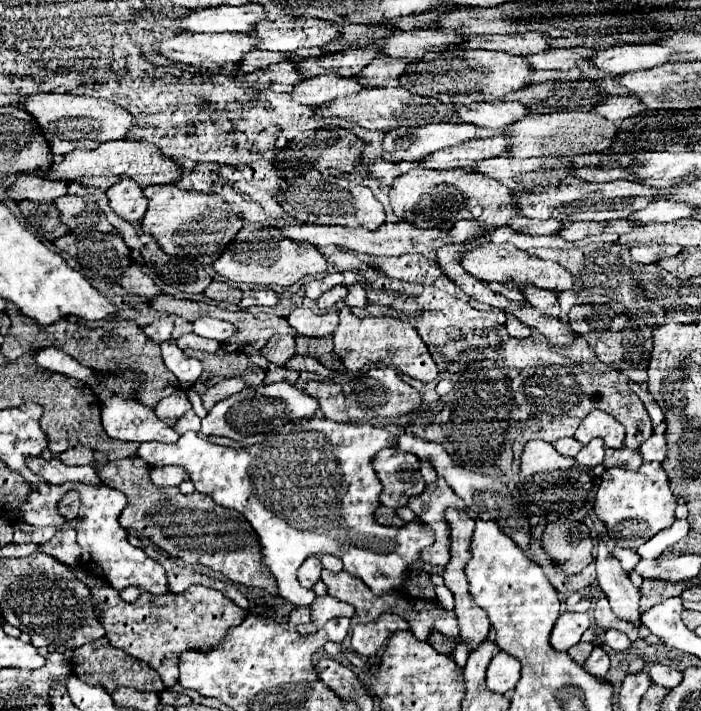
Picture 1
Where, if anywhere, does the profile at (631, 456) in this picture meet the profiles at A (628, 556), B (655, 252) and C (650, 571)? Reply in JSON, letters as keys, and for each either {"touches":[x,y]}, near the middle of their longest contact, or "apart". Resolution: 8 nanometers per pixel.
{"A":"apart","B":"apart","C":"apart"}

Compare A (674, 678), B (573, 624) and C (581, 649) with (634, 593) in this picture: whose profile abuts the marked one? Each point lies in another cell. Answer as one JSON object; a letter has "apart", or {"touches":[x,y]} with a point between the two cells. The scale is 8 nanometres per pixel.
{"A":"apart","B":"apart","C":"apart"}

